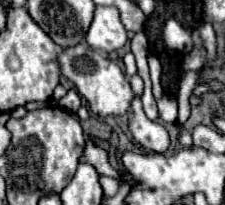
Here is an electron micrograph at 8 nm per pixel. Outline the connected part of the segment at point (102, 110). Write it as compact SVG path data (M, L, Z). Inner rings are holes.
M76 45L76 47L68 47L60 53L58 57L58 63L60 63L60 71L64 77L68 77L76 91L88 101L88 105L92 107L90 111L98 117L108 117L108 115L126 115L132 111L132 99L136 97L128 79L124 77L122 69L110 61L106 55L98 53L98 51L92 51L84 45Z

